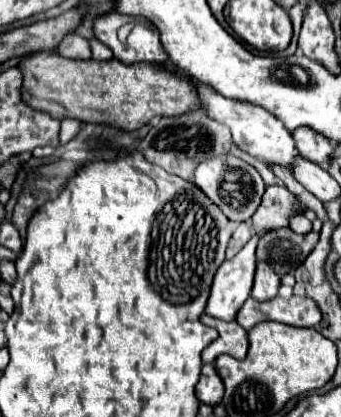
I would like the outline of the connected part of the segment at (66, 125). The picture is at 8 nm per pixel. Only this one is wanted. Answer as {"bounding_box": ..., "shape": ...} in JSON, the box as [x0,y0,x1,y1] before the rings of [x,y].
{"bounding_box":[59,119,81,145],"shape":[[[63,119],[61,121],[59,140],[61,145],[67,144],[72,140],[81,127],[81,122],[75,119]]]}

